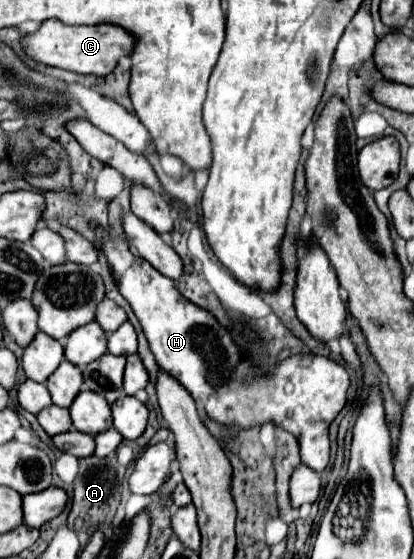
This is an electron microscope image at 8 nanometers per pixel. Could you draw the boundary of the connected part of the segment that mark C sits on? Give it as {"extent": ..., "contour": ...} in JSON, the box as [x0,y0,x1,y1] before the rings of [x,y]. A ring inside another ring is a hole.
{"extent":[24,20,136,76],"contour":[[[46,20],[42,28],[34,34],[28,34],[24,38],[24,48],[28,56],[42,64],[58,66],[62,70],[72,70],[78,74],[94,74],[94,76],[106,76],[110,74],[120,56],[130,56],[134,52],[136,38],[114,24],[94,24],[94,26],[70,26],[60,20]]]}

